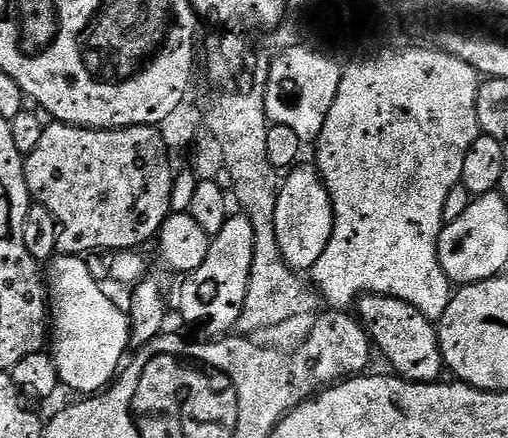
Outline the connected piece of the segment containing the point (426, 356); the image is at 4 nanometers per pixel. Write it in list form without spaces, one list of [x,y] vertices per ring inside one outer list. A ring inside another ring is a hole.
[[[386,294],[361,295],[355,303],[355,310],[365,329],[369,331],[376,349],[380,353],[382,350],[386,360],[393,365],[392,373],[396,377],[405,378],[408,382],[435,382],[442,377],[441,345],[437,339],[437,327],[434,319],[423,316],[423,312],[419,312],[419,308]]]

